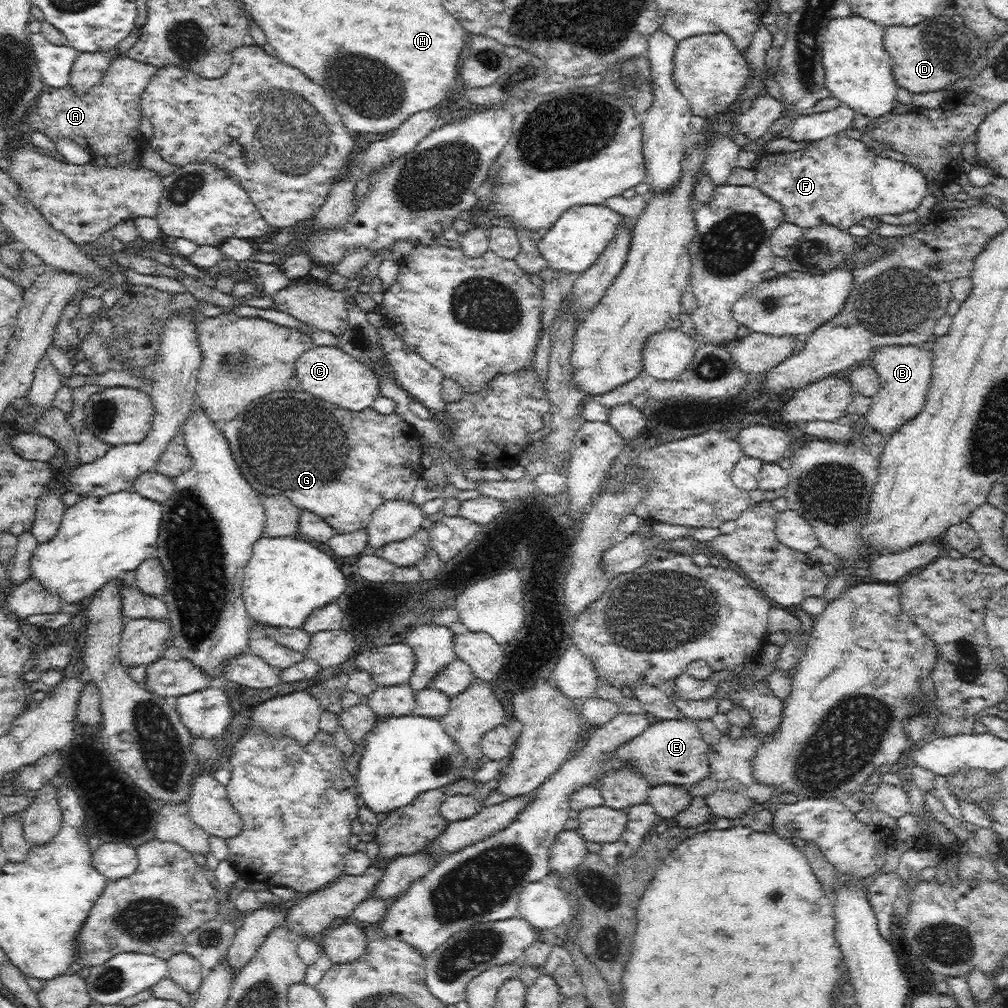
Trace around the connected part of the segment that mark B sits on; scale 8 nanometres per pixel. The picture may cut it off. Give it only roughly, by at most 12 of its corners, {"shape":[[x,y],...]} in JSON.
{"shape":[[878,346],[867,420],[884,436],[922,408],[933,354]]}

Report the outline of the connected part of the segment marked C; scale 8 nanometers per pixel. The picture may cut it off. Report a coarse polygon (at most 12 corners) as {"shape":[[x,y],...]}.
{"shape":[[338,347],[296,360],[299,390],[351,411],[381,396],[376,373]]}

